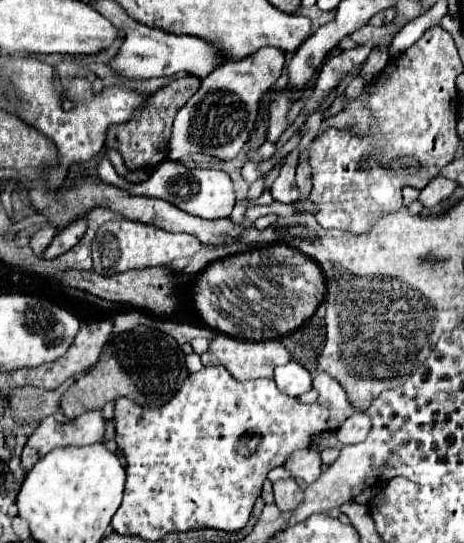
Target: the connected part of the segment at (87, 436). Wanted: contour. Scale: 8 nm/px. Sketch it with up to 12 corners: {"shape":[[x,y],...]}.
{"shape":[[101,410],[75,420],[47,416],[23,448],[21,466],[31,470],[59,446],[101,442]]}

